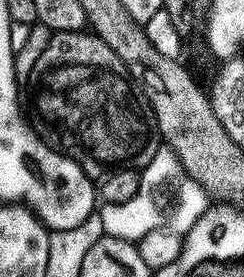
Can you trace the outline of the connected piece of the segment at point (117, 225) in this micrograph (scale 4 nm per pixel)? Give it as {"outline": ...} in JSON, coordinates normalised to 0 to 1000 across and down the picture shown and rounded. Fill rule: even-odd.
{"outline":[[[664,531],[619,574],[619,588],[574,614],[578,657],[520,733],[410,744],[430,852],[557,877],[602,834],[635,827],[697,827],[746,848],[775,838],[811,787],[861,751],[865,726],[836,675],[779,625],[762,625],[750,603],[734,603],[721,574],[725,549]]]}

